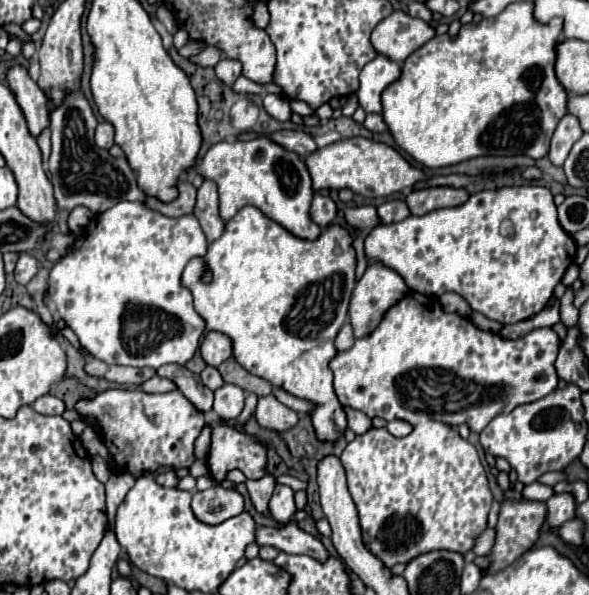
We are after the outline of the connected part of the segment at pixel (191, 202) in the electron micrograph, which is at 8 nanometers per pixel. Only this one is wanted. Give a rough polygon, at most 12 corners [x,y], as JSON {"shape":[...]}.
{"shape":[[187,175],[179,177],[177,199],[161,203],[145,197],[145,205],[167,217],[193,213],[197,189]]}

